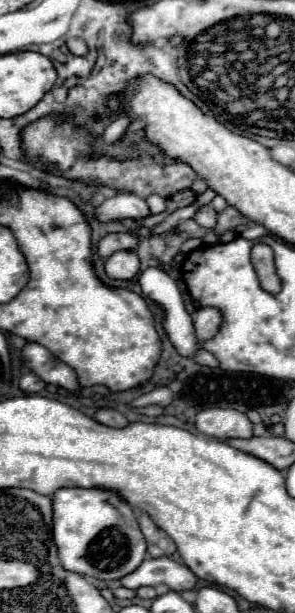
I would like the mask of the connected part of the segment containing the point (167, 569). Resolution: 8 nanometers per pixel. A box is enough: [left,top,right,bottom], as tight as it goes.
[121,556,197,592]

